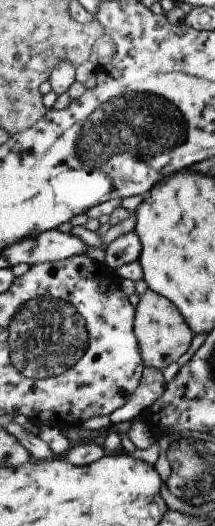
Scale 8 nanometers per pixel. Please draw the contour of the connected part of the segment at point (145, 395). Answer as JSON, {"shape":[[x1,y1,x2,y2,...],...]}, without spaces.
{"shape":[[152,366,145,367,140,388,132,394,128,404,124,404,122,408,118,408,109,416,112,424,128,422,143,415,164,394,167,385,162,370,152,368]]}

